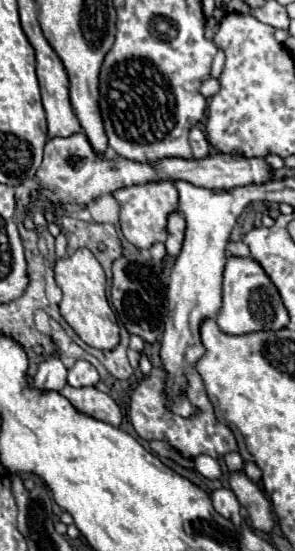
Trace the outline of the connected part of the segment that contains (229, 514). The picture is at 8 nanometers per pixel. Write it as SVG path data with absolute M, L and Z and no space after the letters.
M216 489L214 493L212 493L212 503L214 503L214 509L222 515L222 517L226 517L226 519L230 519L234 525L240 525L242 523L242 517L240 517L240 503L238 503L238 499L236 499L236 495L234 495L234 491L232 489Z

